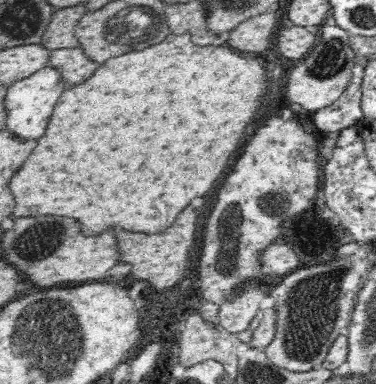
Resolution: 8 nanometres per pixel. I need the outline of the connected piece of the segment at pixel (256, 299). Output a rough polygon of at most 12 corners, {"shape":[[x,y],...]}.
{"shape":[[250,286],[221,309],[221,323],[234,334],[246,332],[262,313],[267,295]]}

